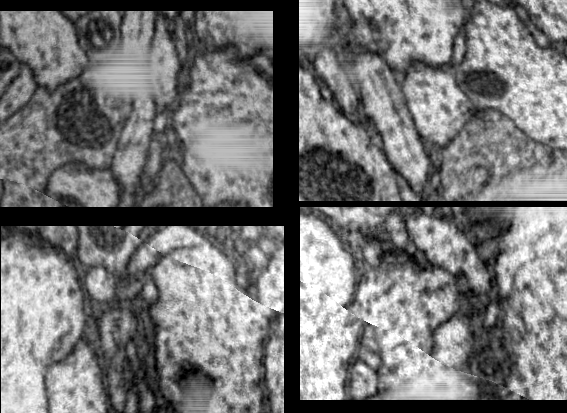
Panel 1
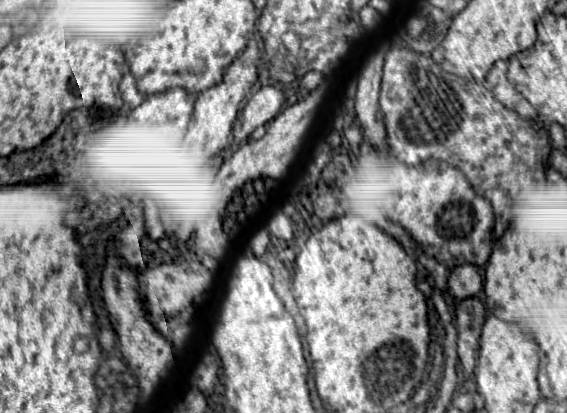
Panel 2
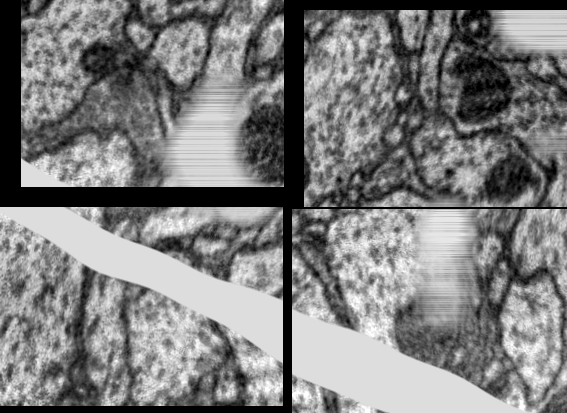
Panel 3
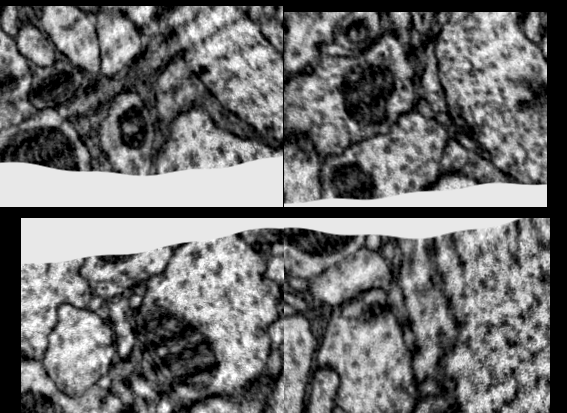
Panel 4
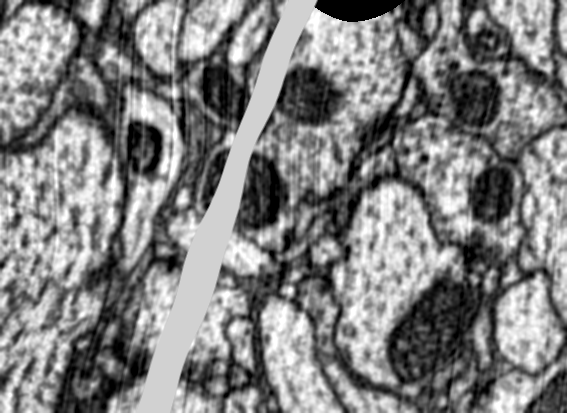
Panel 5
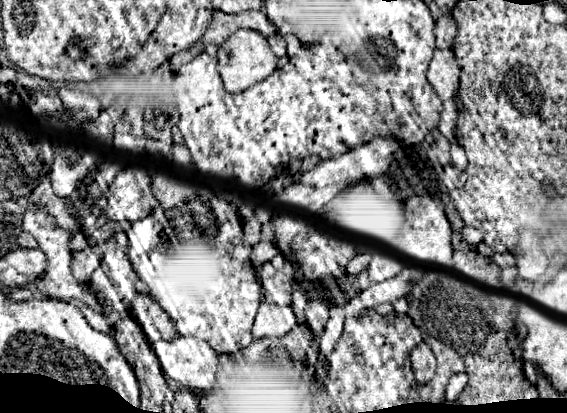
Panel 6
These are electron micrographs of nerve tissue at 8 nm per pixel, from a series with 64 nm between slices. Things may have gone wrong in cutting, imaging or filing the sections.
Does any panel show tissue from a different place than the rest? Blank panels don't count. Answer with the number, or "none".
6

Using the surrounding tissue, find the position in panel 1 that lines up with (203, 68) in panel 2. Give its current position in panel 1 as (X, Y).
(387, 27)

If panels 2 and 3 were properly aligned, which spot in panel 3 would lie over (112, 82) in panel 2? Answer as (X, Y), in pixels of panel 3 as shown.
(115, 23)

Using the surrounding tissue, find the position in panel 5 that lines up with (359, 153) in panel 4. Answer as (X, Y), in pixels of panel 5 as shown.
(482, 164)

